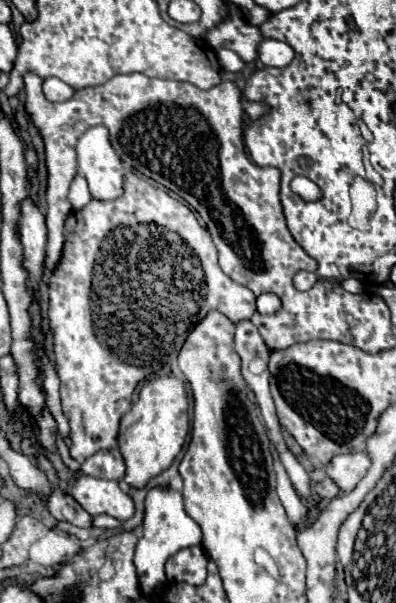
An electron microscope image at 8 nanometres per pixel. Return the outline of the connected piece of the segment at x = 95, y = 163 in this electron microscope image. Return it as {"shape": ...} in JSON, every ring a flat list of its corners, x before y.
{"shape":[[90,127,76,145,78,171,88,181,92,199,112,201,122,195,124,167,108,141,104,127]]}

